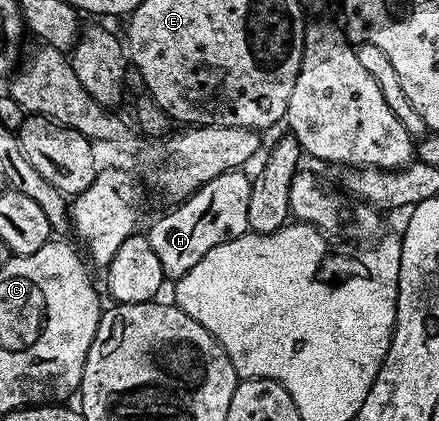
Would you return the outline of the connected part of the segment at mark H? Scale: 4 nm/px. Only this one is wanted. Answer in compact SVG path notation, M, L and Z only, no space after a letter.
M243 169L222 172L222 176L214 176L202 188L198 188L189 198L171 207L169 214L164 214L149 230L146 237L150 240L150 248L154 256L162 264L165 279L175 280L186 276L210 248L218 248L218 244L226 244L238 236L249 233L246 220L246 208L250 206L250 188L252 178L244 175Z

